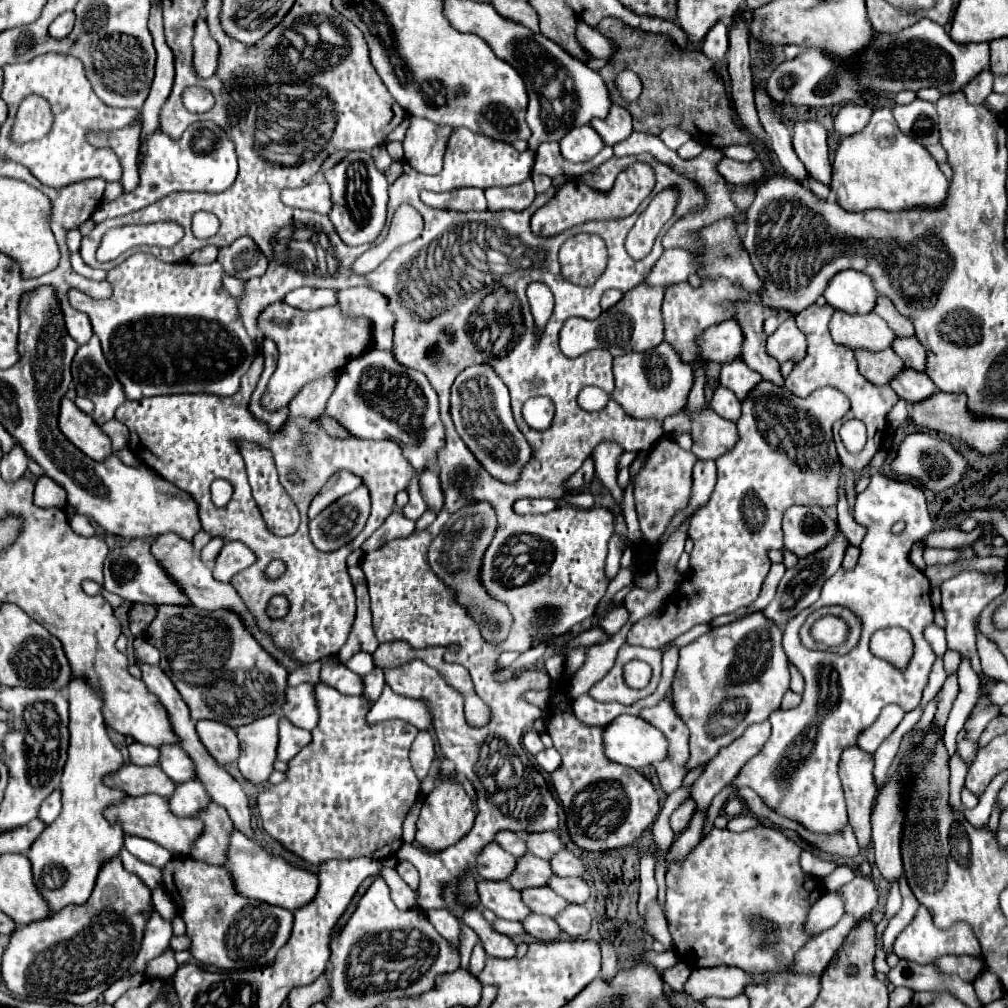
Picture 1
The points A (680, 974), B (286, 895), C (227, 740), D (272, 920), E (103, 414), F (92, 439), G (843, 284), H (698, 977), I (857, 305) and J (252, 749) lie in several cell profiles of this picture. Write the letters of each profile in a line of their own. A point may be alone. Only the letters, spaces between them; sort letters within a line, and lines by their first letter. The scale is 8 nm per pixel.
A
B
C
D
E
F
G I
H
J

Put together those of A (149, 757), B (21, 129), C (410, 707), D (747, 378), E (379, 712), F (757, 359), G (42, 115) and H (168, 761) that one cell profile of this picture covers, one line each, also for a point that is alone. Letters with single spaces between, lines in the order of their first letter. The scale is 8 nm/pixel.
A
B G
C E
D
F
H

